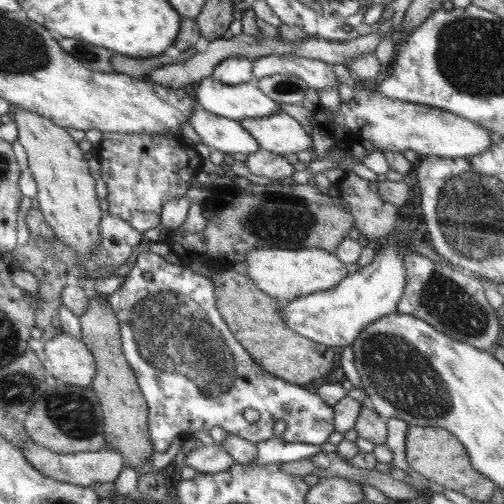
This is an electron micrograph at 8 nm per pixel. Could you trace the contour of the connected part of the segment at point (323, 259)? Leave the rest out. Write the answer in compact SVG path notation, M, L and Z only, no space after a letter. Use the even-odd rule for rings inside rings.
M258 248L246 252L246 274L254 286L272 298L292 301L300 296L308 296L318 291L334 288L350 272L333 252L318 248L299 250Z

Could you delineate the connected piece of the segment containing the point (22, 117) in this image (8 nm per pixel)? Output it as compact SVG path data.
M13 106L11 117L18 127L17 141L26 151L28 169L37 185L35 198L44 215L44 221L57 237L75 248L79 266L86 269L87 258L91 258L93 250L100 247L102 210L94 192L94 178L86 170L88 164L78 146L82 146L82 150L89 154L93 145L86 140L76 144L65 128L26 107Z

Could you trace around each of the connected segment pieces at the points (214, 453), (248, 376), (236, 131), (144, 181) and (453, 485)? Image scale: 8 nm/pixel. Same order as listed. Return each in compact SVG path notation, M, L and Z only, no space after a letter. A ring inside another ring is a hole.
M216 443L190 451L183 461L184 465L208 474L226 472L228 468L237 463L226 450Z
M150 251L139 253L121 288L108 295L108 299L120 322L125 358L137 375L138 386L149 406L149 434L154 451L164 452L174 438L190 439L194 432L208 433L214 426L256 444L275 437L273 428L278 420L286 424L284 442L327 442L335 431L333 407L326 405L317 393L273 375L254 361L220 316L212 279L195 273L173 258L162 258ZM146 272L152 276L150 280L146 280ZM246 408L258 410L260 418L248 422L244 417Z
M200 107L194 112L189 124L202 139L202 143L211 150L244 155L261 150L260 144L239 124L239 121L217 116Z
M104 131L98 149L96 158L108 187L107 214L126 220L142 233L161 226L163 206L186 196L203 168L204 159L180 138Z
M410 427L406 434L406 462L409 470L424 475L430 482L441 484L442 489L456 490L476 502L498 499L494 481L472 467L466 447L450 431L440 427Z

